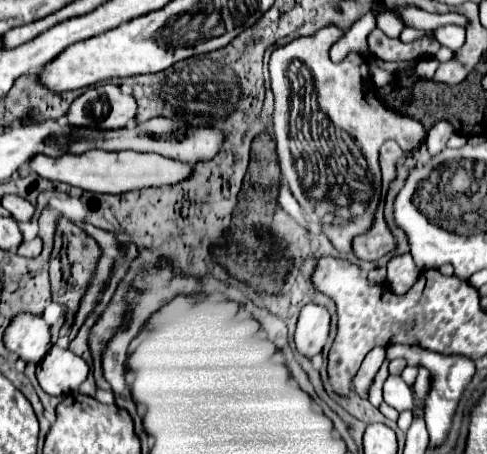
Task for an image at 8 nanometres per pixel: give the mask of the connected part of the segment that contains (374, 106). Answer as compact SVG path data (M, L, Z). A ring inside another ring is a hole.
M325 27L311 37L299 37L289 45L273 51L269 61L269 73L271 73L271 87L275 93L275 113L273 113L275 143L281 157L283 177L289 181L289 187L293 189L295 199L303 205L309 219L321 225L323 233L329 237L333 247L339 253L349 253L351 241L353 241L353 253L359 259L379 261L383 255L395 249L395 237L391 235L389 227L383 223L381 217L373 219L373 213L381 197L381 173L385 181L393 181L395 163L403 155L401 147L405 151L411 151L413 145L417 147L419 143L427 141L427 129L421 121L389 109L377 97L369 81L367 63L361 55L351 53L341 63L333 63L329 59L329 49L341 35L343 35L341 29Z

